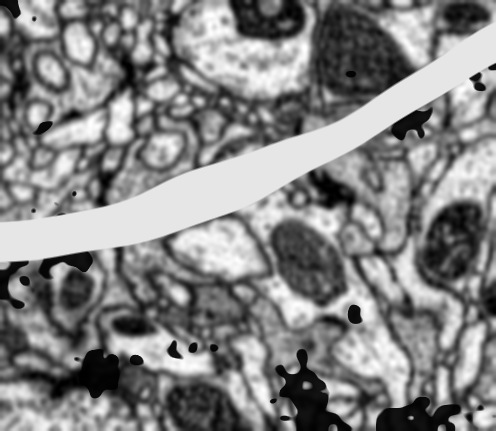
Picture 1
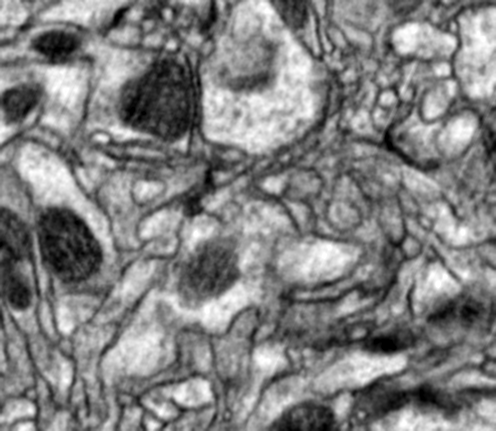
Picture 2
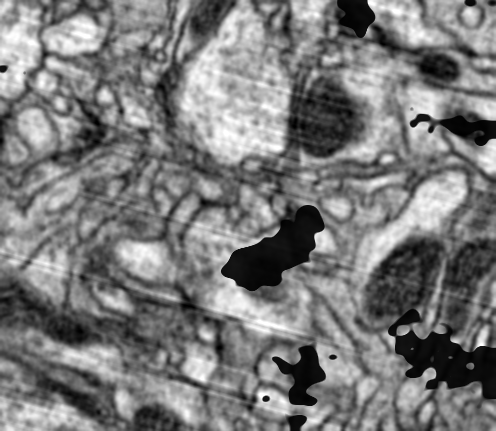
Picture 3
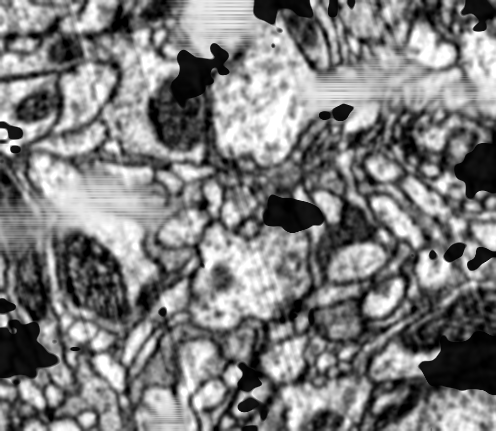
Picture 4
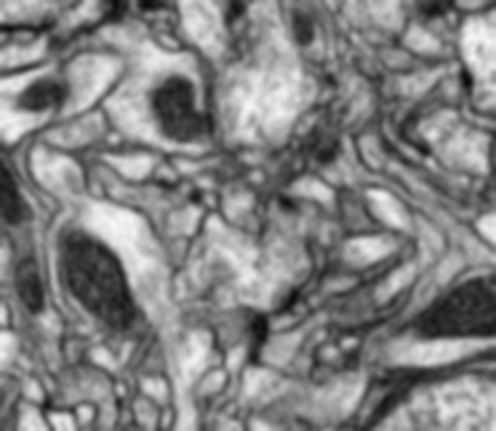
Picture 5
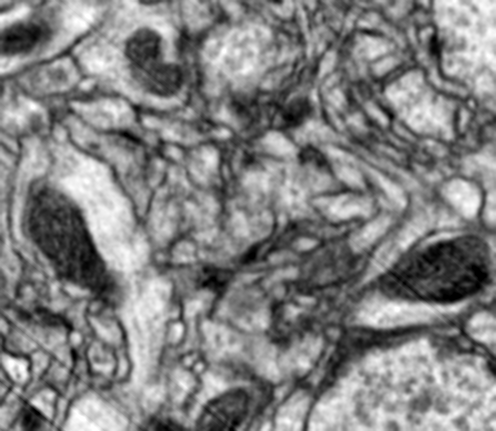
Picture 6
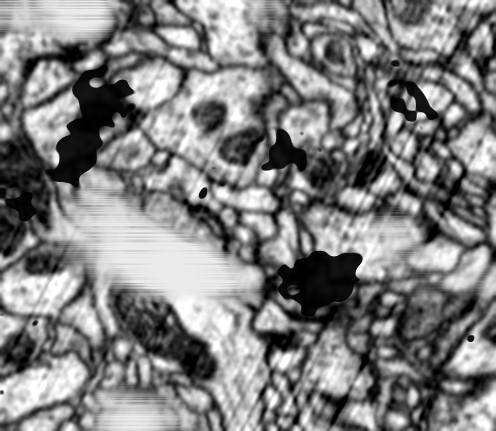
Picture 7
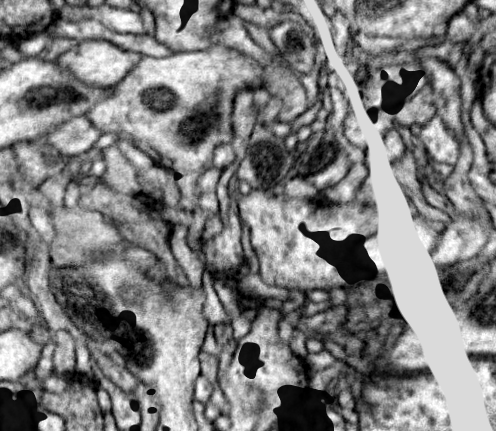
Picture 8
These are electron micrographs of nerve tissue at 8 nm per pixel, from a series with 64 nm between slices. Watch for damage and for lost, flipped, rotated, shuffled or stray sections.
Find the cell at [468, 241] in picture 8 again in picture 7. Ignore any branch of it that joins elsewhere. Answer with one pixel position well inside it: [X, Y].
[473, 265]

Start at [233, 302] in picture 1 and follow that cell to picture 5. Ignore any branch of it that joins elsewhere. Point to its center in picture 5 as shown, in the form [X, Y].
[353, 310]

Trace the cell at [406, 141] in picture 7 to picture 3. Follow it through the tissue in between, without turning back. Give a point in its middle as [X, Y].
[110, 166]

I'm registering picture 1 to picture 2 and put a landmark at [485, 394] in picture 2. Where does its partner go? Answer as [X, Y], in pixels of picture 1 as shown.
[26, 376]

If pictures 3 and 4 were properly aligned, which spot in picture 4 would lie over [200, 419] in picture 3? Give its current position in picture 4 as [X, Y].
[278, 420]

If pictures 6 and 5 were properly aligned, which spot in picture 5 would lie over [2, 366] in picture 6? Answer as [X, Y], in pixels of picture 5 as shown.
[47, 421]

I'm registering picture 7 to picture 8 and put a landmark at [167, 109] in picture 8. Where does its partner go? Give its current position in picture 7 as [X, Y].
[219, 124]

